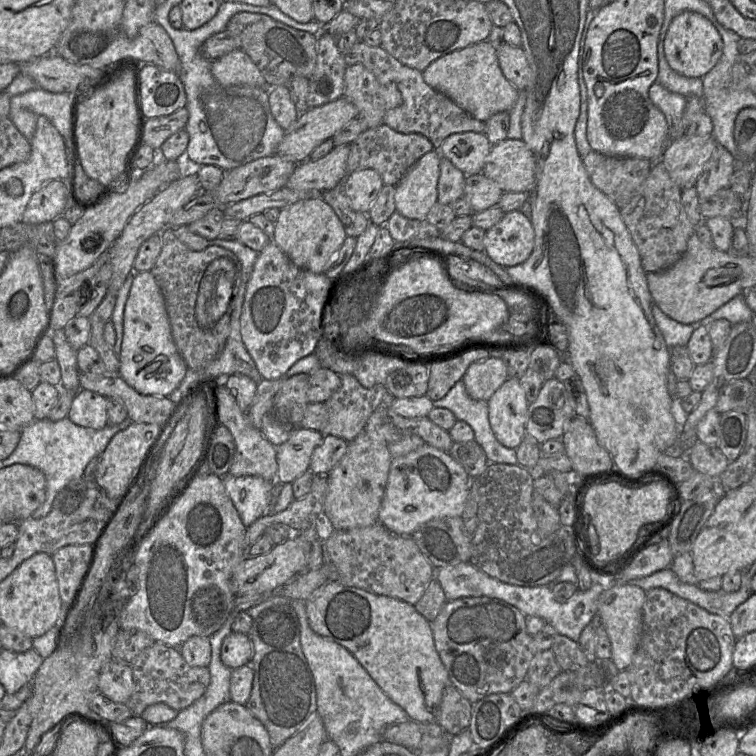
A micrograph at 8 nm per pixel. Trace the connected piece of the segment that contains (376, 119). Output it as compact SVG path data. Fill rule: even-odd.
M362 64L346 67L344 74L344 95L342 97L351 101L358 110L358 117L363 119L369 128L374 128L383 123L386 112L398 107L402 103L401 93L395 83L382 85L375 75Z

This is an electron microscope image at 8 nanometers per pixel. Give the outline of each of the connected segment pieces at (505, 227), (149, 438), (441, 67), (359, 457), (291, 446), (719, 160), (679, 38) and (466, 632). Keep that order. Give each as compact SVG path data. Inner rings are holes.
M520 210L505 213L503 218L488 229L484 237L484 251L502 267L512 267L525 262L534 249L535 231L531 220Z
M132 422L128 428L118 432L111 439L105 451L100 455L96 483L110 499L118 500L122 496L129 479L156 438L159 427L157 424Z
M488 40L436 59L422 71L422 76L430 87L447 95L469 115L483 122L498 112L510 112L519 95L519 90L503 75L497 58L496 44Z
M364 430L348 444L340 462L327 474L328 489L324 513L334 530L350 530L373 525L385 493L392 456L382 440L370 438Z
M297 428L291 431L289 439L276 448L278 471L276 482L293 483L309 470L311 455L322 444L320 431Z
M717 145L704 165L695 188L700 199L706 199L723 188L730 188L735 169L735 158L722 145Z
M683 11L676 15L664 39L664 52L669 66L689 78L704 77L717 64L722 50L723 41L715 26L708 18L693 11Z
M487 596L479 597L462 597L455 600L447 601L443 606L438 616L431 622L433 640L435 648L441 658L443 665L445 666L450 682L461 692L461 694L467 698L472 704L479 701L483 697L493 693L511 693L511 691L517 687L523 680L526 679L530 662L536 653L536 646L531 636L526 630L526 615L524 615L515 606L497 599Z

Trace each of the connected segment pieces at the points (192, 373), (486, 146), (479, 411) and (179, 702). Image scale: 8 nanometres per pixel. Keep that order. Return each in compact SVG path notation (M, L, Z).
M231 318L230 332L221 354L200 370L188 369L179 387L172 392L169 399L173 403L178 402L188 388L196 382L209 379L221 381L235 374L248 376L257 384L263 379L243 342L240 318Z
M469 131L469 132L460 132L449 135L447 138L444 139L440 148L434 150L438 150L441 156L450 160L451 163L456 168L461 170L466 176L470 176L473 174L482 173L486 158L489 155L491 148L492 148L492 144L490 143L490 141L488 140L487 136L484 133Z
M462 379L442 399L433 401L433 405L449 409L457 420L470 425L474 439L484 450L488 463L518 464L516 450L503 446L492 432L488 419L488 402L472 399L467 394Z
M153 642L143 650L131 664L135 691L125 703L133 716L141 717L144 710L156 703L164 703L176 711L181 711L199 699L210 683L208 667L192 667L183 658L180 649Z

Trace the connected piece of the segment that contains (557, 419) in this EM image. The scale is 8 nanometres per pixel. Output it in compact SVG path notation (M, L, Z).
M556 378L544 382L536 400L528 406L526 434L538 444L561 439L575 415L572 382L563 383Z

